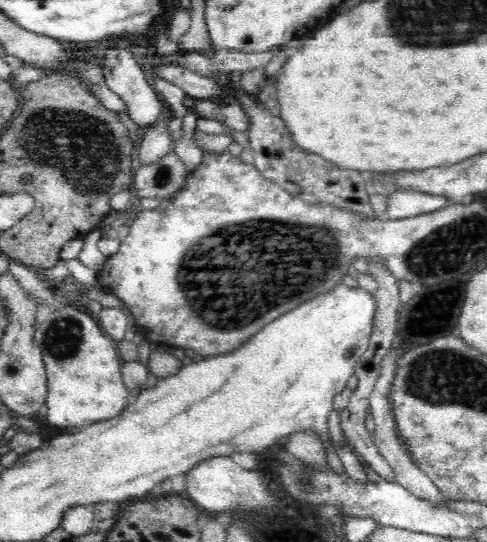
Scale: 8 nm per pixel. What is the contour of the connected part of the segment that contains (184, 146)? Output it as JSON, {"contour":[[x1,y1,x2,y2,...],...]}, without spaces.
{"contour":[[195,106,187,108,187,113,182,120,183,136,180,142,175,144,173,151,179,157,179,160,183,162,187,171,191,173,196,165,199,165,202,161,202,153,197,148,194,142,194,133,196,127,196,120,199,118,198,113,195,110]]}

